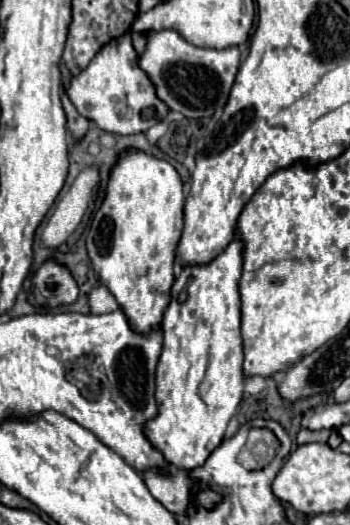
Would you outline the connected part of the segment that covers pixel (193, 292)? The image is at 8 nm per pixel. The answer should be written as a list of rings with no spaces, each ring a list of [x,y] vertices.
[[[232,240],[228,248],[206,266],[182,268],[172,286],[172,300],[164,312],[162,356],[156,368],[156,404],[158,414],[144,424],[144,434],[164,460],[180,470],[204,466],[208,456],[222,444],[228,422],[242,400],[242,338],[240,338],[240,294],[238,280],[242,274],[242,242]]]

